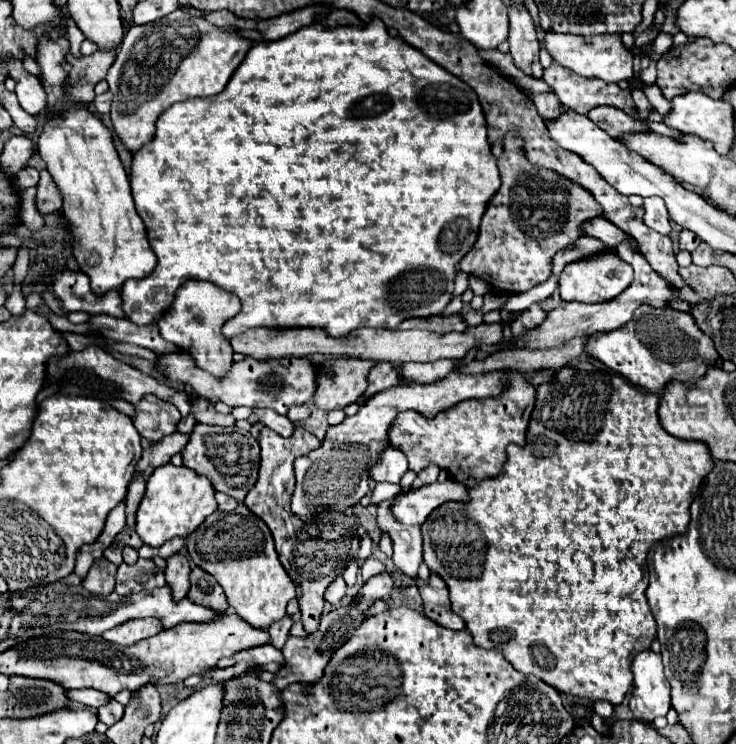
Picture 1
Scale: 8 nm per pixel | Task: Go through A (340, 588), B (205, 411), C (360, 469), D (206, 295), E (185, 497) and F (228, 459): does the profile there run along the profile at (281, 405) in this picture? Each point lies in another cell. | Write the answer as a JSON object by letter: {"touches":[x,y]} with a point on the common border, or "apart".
{"A":"apart","B":{"touches":[205,397]},"C":"apart","D":{"touches":[205,368]},"E":"apart","F":"apart"}

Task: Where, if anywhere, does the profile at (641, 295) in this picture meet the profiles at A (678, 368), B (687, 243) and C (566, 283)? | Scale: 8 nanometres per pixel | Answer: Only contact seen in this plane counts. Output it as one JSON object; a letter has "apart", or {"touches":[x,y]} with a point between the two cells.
{"A":{"touches":[631,318]},"B":"apart","C":{"touches":[615,296]}}

